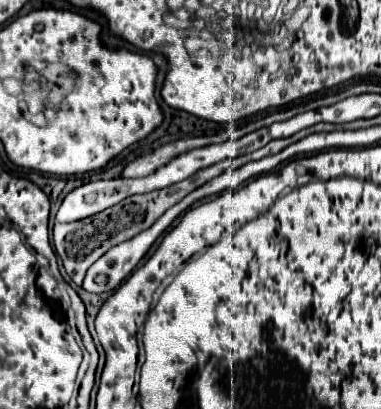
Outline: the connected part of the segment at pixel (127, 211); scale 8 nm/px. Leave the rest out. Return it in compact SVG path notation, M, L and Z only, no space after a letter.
M215 165L213 171L211 169L203 169L199 173L195 173L193 177L179 181L167 189L159 189L159 191L151 191L145 195L135 195L135 197L127 197L127 201L121 201L119 205L115 205L115 209L105 209L103 213L97 213L95 217L87 217L83 221L75 221L75 223L55 223L53 229L53 245L55 251L59 253L63 267L67 271L67 275L75 281L75 285L83 283L83 277L87 273L87 269L103 255L107 253L111 247L139 235L141 231L149 229L171 205L179 203L187 193L195 191L199 185L203 185L205 181L209 181L211 177L215 177Z

